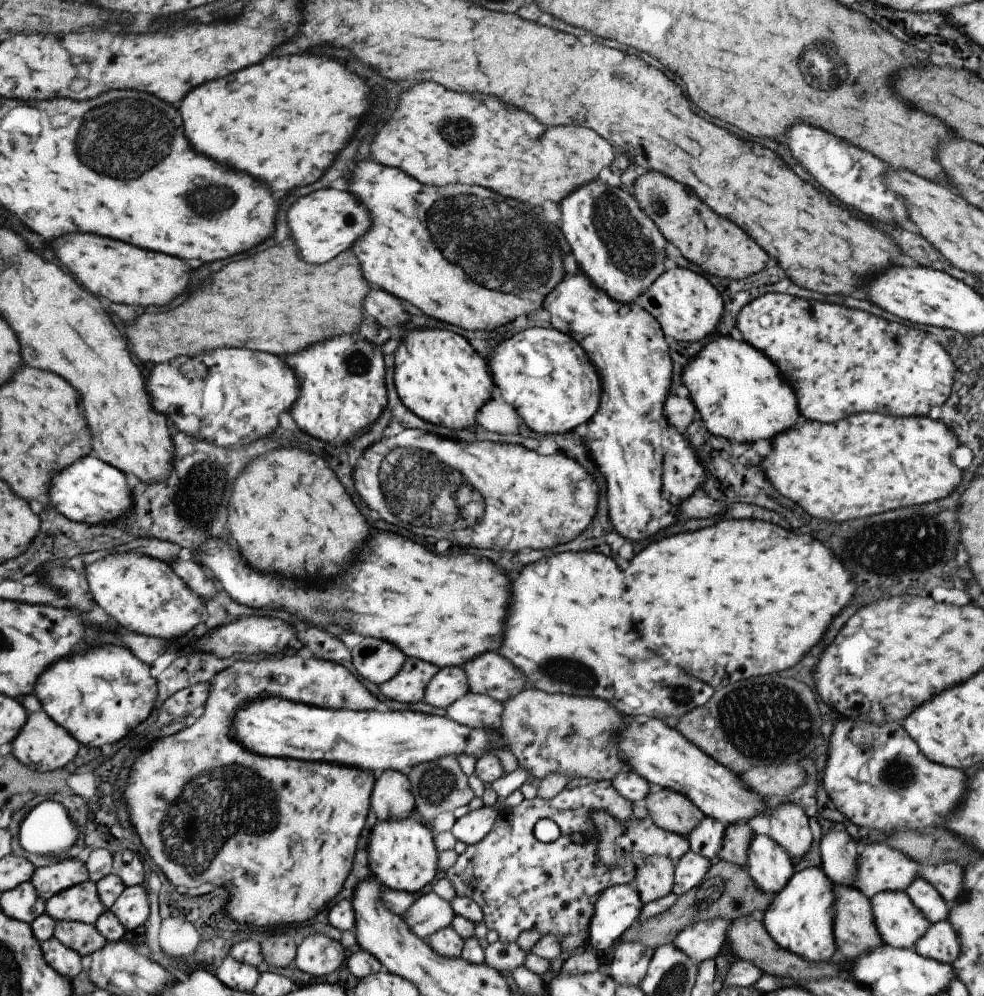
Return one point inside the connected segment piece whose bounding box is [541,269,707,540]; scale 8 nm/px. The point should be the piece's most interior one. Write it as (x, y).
(648, 467)

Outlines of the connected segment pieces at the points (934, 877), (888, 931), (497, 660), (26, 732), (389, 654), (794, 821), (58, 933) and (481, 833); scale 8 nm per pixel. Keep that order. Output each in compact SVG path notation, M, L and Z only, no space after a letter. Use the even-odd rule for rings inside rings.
M947 862L939 866L921 866L917 868L917 877L925 878L941 895L948 906L955 904L962 893L963 869L956 864Z
M885 891L869 899L879 938L890 947L913 949L931 922L915 909L904 891Z
M484 652L461 666L469 692L490 696L500 703L527 688L525 676L501 658L499 652Z
M43 709L27 715L25 724L21 726L19 734L11 742L12 755L23 765L37 772L47 772L55 769L71 767L71 762L79 750L79 743L67 734L61 726L57 726Z
M365 636L354 646L350 656L357 677L361 677L362 682L369 681L375 685L393 678L401 670L406 657L397 646L371 636Z
M785 803L770 810L768 835L777 846L796 860L800 860L811 846L808 816L795 804Z
M56 921L52 936L65 948L79 954L82 961L107 944L94 925L77 921Z
M483 805L455 819L449 831L456 841L460 840L466 845L475 844L487 836L491 826L493 826L493 822L495 822L497 813L498 810L493 807Z

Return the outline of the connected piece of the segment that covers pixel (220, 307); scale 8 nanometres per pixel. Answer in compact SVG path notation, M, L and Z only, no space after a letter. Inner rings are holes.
M287 242L285 246L273 246L225 264L177 308L141 314L131 320L125 336L133 356L143 364L161 364L181 354L193 356L229 346L281 356L297 352L307 344L317 344L317 340L357 334L361 320L365 320L361 302L371 286L361 276L351 248L325 264L313 266L301 262L293 252L293 244Z

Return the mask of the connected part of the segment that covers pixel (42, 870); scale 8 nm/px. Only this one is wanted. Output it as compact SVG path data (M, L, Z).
M78 860L55 862L51 866L35 868L29 882L45 901L55 893L87 881L87 869Z

